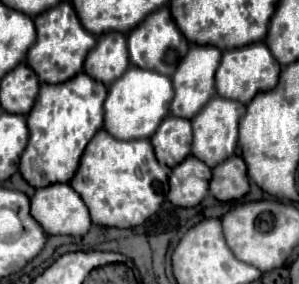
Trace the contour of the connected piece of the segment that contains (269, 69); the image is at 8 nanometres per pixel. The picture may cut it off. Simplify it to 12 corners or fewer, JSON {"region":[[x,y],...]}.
{"region":[[264,42],[222,52],[216,92],[248,104],[278,84]]}

